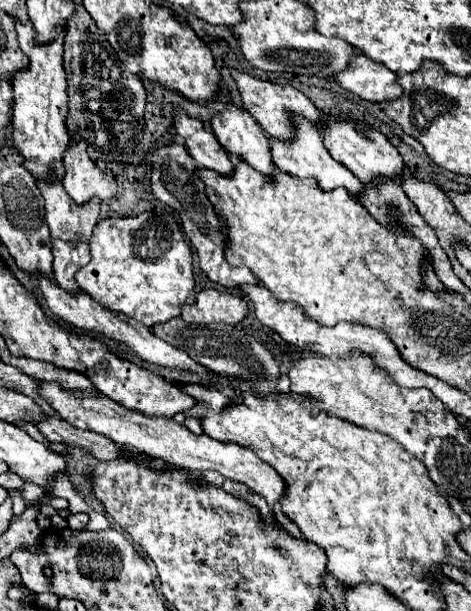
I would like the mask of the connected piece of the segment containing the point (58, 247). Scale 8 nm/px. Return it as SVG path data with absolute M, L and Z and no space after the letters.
M52 241L54 243L54 279L64 291L76 293L80 287L74 281L74 275L80 267L84 267L90 261L90 249L86 243L64 243L64 241Z

